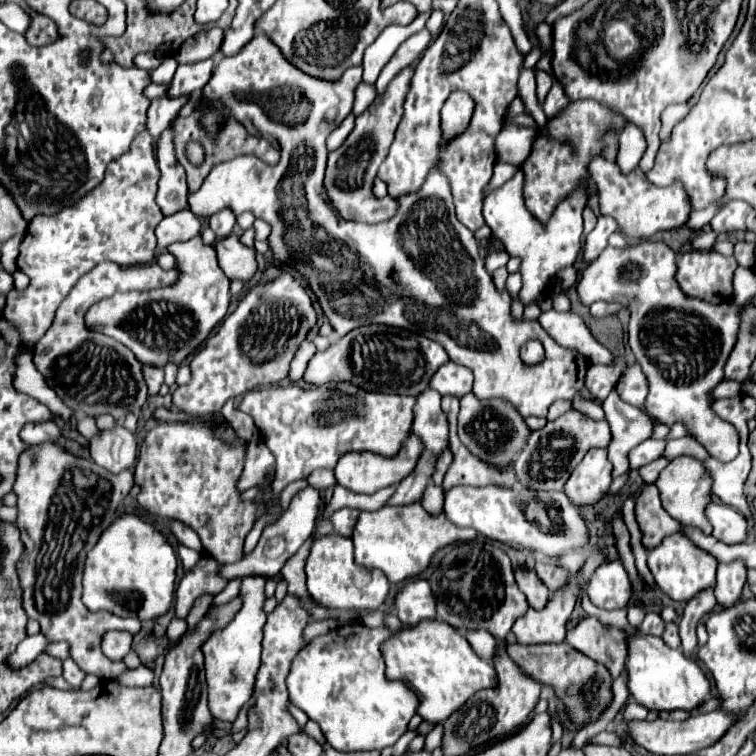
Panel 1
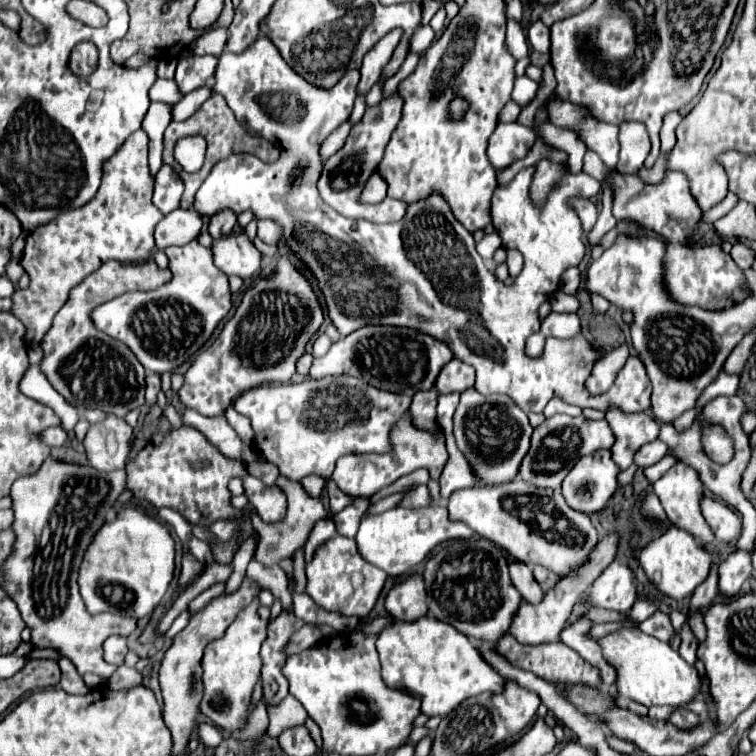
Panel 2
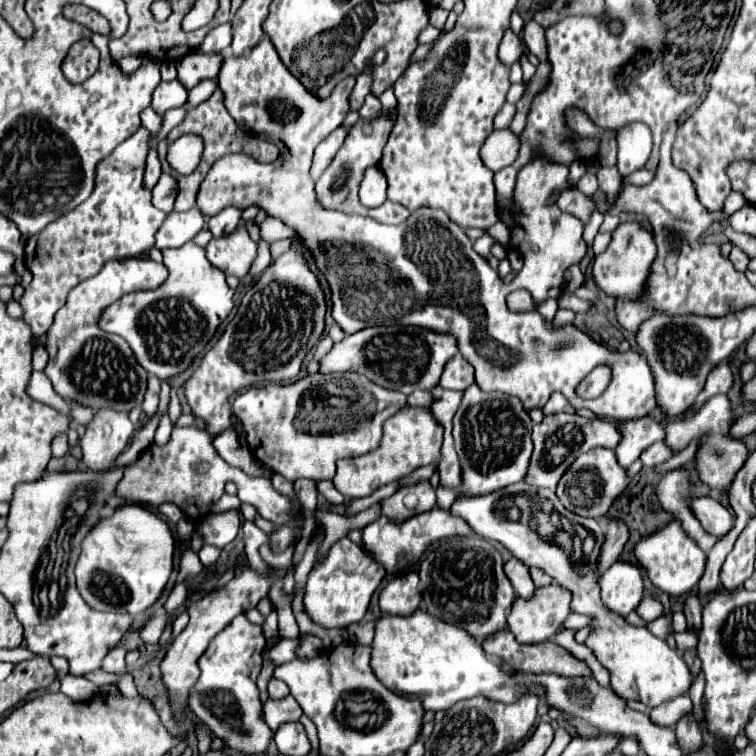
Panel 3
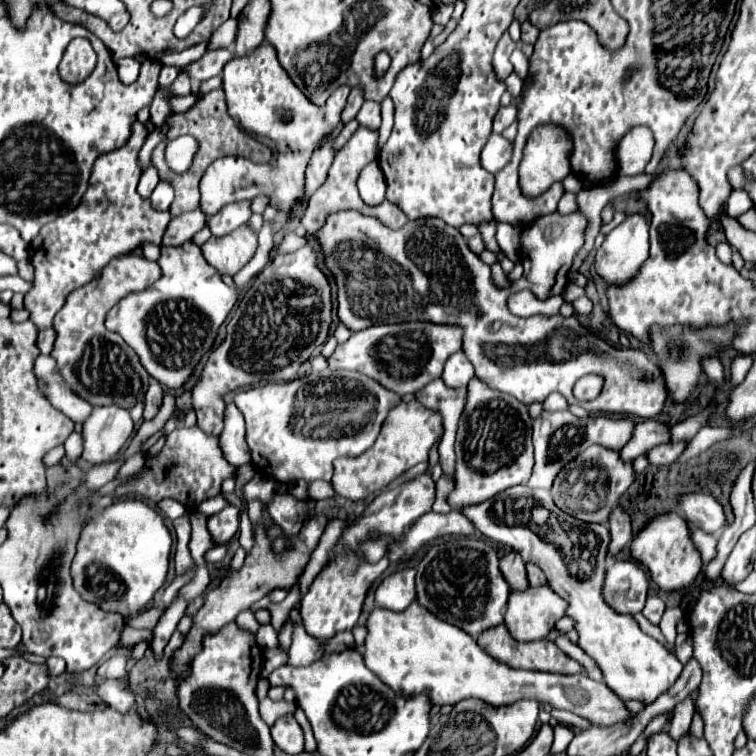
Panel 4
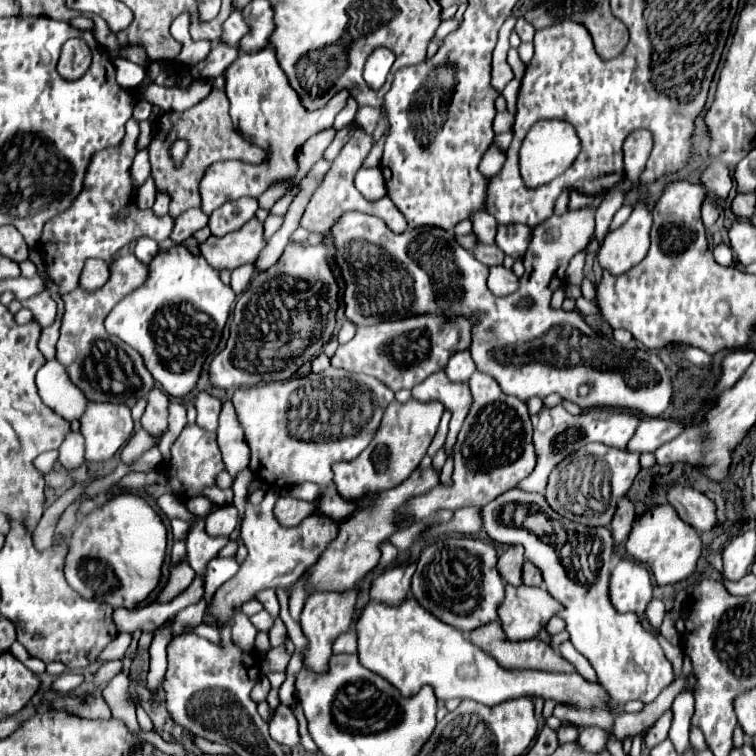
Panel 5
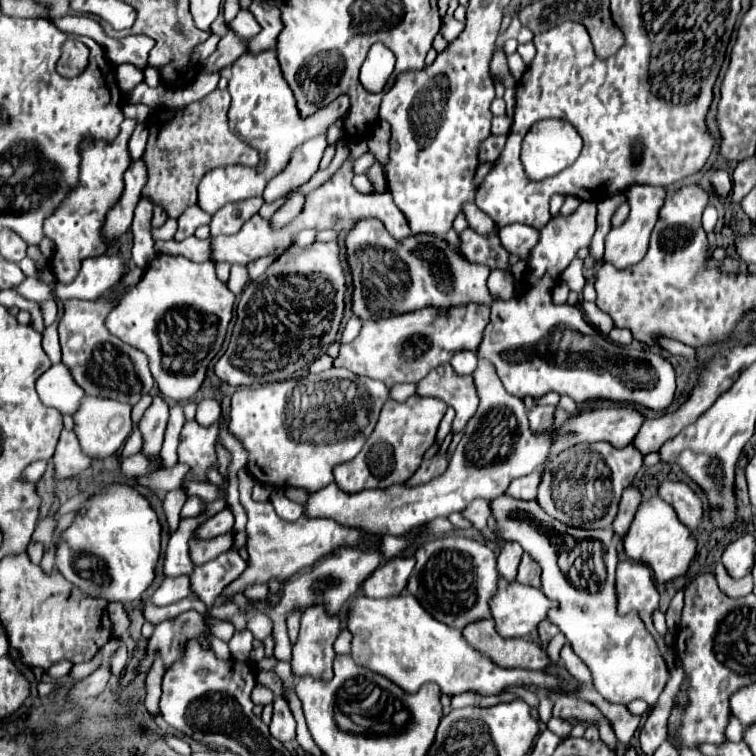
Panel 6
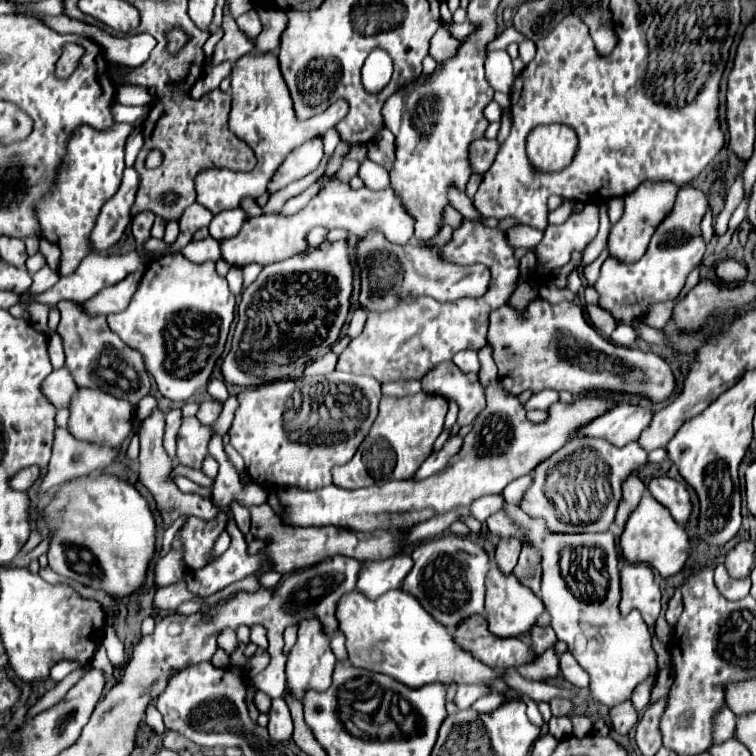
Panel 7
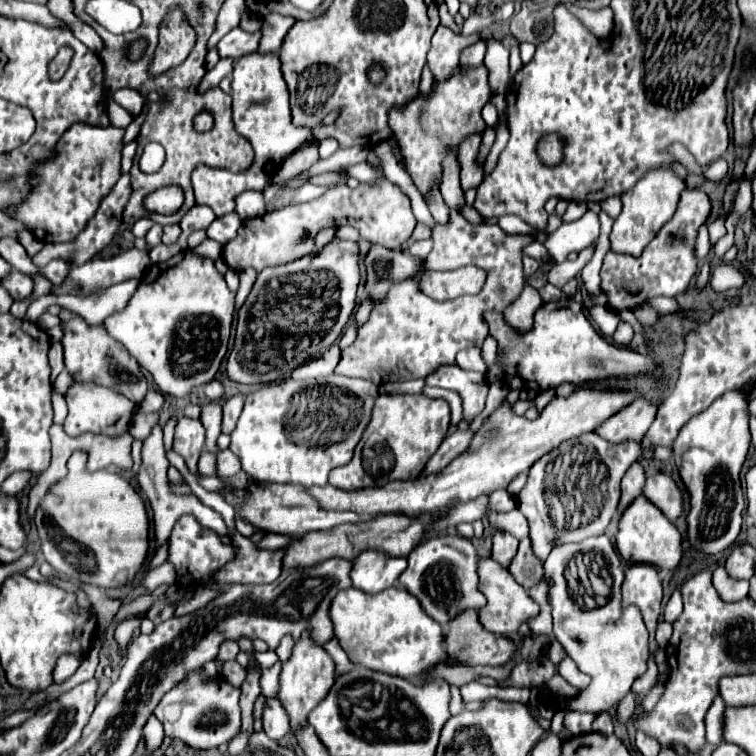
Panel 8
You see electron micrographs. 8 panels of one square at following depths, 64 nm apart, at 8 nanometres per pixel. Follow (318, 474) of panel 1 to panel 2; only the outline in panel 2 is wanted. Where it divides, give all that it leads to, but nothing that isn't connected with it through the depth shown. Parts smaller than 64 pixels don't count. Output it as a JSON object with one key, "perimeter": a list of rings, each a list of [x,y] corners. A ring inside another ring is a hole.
{"perimeter":[[[310,474],[310,476],[306,476],[304,480],[302,480],[302,486],[306,488],[306,492],[310,494],[310,496],[320,496],[320,492],[324,490],[324,486],[326,486],[326,478],[324,476],[318,476],[318,474]]]}

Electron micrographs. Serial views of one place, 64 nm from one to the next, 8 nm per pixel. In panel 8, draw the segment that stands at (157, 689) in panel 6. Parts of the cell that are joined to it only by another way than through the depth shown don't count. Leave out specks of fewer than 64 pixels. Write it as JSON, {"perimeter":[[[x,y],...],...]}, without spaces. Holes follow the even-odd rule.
{"perimeter":[[[152,714],[152,718],[144,726],[144,736],[146,736],[146,748],[148,748],[148,752],[156,750],[162,744],[162,740],[164,740],[162,722],[154,714]]]}

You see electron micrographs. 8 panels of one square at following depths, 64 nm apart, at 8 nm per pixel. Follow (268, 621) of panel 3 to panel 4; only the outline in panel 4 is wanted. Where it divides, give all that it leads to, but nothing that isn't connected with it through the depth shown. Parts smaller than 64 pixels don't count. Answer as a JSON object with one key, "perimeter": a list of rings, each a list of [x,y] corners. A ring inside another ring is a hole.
{"perimeter":[[[271,623],[262,625],[256,633],[256,642],[264,651],[275,648],[278,643],[278,636]]]}

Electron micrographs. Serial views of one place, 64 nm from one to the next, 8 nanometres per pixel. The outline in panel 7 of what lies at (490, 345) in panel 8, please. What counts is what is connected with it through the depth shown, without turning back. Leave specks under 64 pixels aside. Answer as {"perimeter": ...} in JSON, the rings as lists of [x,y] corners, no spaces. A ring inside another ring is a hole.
{"perimeter":[[[484,346],[482,350],[478,350],[478,358],[480,358],[480,372],[478,372],[478,380],[484,388],[486,394],[486,406],[484,410],[476,416],[476,420],[472,422],[472,430],[464,436],[464,444],[460,448],[458,454],[454,454],[450,458],[450,464],[440,472],[434,474],[422,482],[414,482],[414,480],[394,480],[394,482],[386,482],[384,486],[370,486],[370,488],[360,488],[360,490],[342,490],[338,486],[326,486],[326,488],[318,488],[312,492],[304,492],[298,488],[280,488],[278,496],[280,502],[284,504],[286,512],[280,514],[282,522],[286,524],[294,524],[294,526],[340,526],[340,528],[348,528],[348,530],[408,530],[420,522],[426,522],[428,518],[436,516],[436,514],[444,514],[452,508],[458,506],[468,506],[474,498],[486,496],[486,494],[502,494],[502,490],[516,478],[530,474],[540,462],[544,462],[550,454],[554,454],[556,450],[560,450],[568,438],[572,434],[576,434],[578,426],[584,426],[586,422],[592,422],[594,416],[604,414],[608,408],[612,408],[612,402],[600,400],[600,398],[578,398],[572,404],[562,404],[556,402],[550,406],[550,416],[546,422],[542,424],[532,424],[526,418],[526,410],[514,404],[520,404],[518,400],[514,400],[512,394],[508,394],[496,374],[496,366],[490,354],[490,346]]]}

